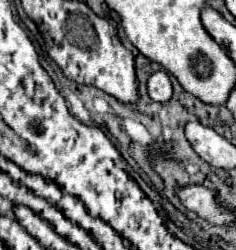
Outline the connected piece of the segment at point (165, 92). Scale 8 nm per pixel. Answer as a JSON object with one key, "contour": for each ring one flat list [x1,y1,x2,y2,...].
{"contour":[[157,71,149,77,149,95,153,101,159,101,159,103,167,103,171,97,173,97,173,85,171,85,171,79,165,71]]}

